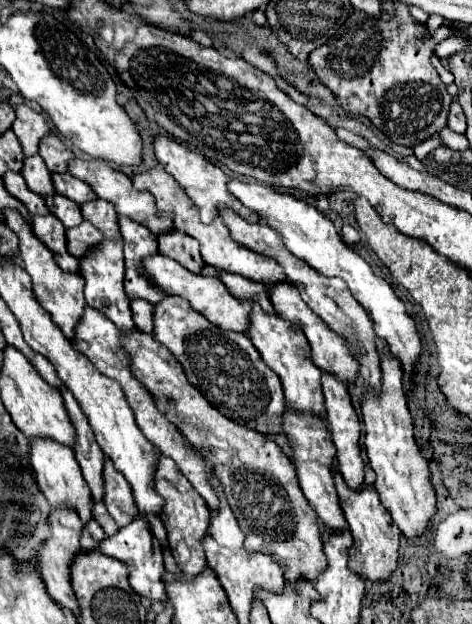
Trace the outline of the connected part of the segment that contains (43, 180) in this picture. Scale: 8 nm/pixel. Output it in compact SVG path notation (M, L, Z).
M36 154L24 160L24 168L22 168L22 176L28 184L28 188L40 196L48 196L48 194L56 194L54 190L54 182L52 182L52 174L46 170L44 160Z

